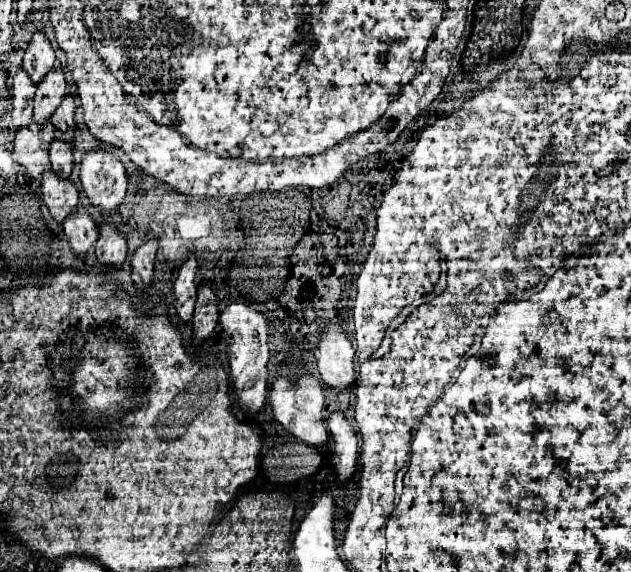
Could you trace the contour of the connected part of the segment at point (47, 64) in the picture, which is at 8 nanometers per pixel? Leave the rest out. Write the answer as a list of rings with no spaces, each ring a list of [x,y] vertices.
[[[36,31],[32,41],[28,43],[28,49],[24,53],[24,69],[30,71],[30,77],[34,83],[38,83],[54,65],[54,49],[46,37],[44,31]]]

